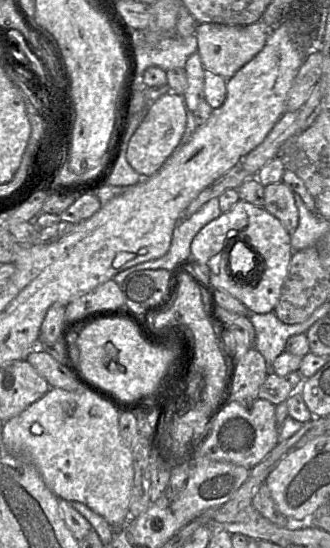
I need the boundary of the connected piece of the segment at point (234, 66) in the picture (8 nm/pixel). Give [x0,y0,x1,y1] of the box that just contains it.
[195,21,272,80]

